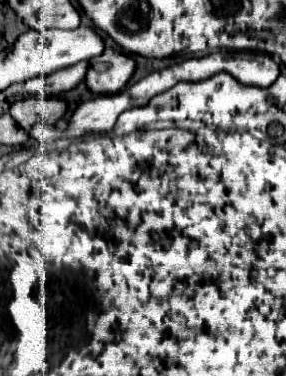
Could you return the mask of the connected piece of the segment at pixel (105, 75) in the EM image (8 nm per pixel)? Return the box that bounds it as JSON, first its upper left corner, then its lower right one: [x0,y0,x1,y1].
[85,48,135,94]

